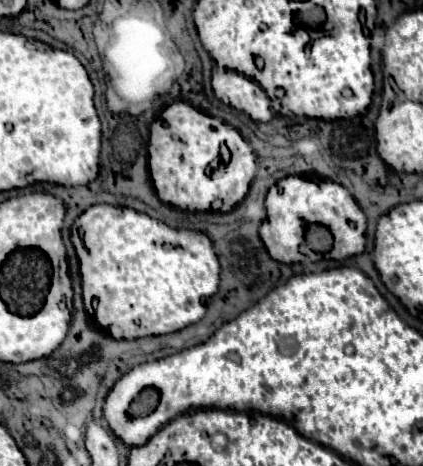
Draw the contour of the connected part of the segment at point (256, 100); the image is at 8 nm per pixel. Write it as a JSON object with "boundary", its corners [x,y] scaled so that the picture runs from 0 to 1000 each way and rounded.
{"boundary":[[[513,152],[504,161],[504,195],[527,221],[579,238],[598,260],[631,264],[641,242],[641,221],[631,200],[593,165],[560,152]]]}

